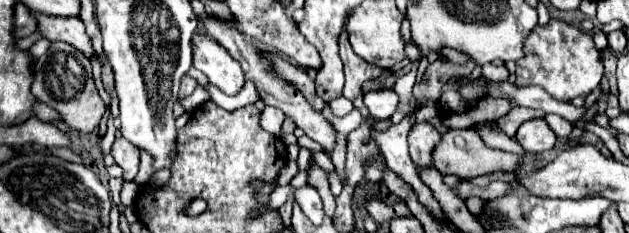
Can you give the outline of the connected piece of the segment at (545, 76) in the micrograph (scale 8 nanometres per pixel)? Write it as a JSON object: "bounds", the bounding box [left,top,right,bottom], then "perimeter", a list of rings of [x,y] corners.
{"bounds":[516,20,604,102],"perimeter":[[[550,20],[546,28],[536,26],[534,32],[526,38],[524,50],[526,58],[518,60],[516,66],[516,76],[518,76],[516,84],[542,86],[550,96],[564,102],[594,92],[604,74],[604,66],[598,60],[598,50],[594,46],[592,36],[558,20]]]}

